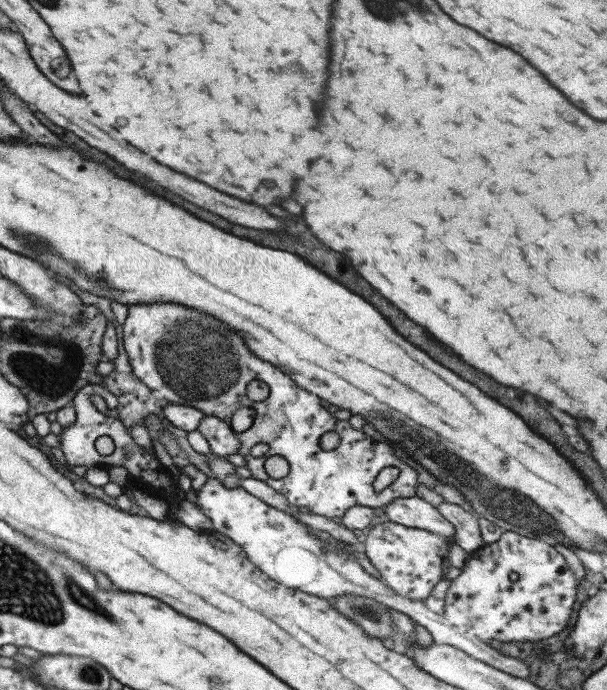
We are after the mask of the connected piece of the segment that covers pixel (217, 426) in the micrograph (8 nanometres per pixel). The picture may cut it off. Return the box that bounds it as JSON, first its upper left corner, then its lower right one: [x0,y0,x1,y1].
[197,416,241,456]

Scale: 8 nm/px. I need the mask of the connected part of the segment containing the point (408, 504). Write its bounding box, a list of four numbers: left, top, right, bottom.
[383,496,455,542]

